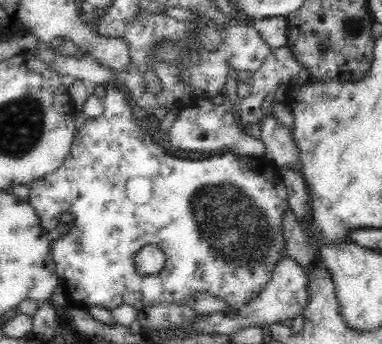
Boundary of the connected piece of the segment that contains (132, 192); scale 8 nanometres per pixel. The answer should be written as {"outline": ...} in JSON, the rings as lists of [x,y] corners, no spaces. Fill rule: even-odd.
{"outline":[[[111,83],[102,84],[104,87],[104,113],[95,118],[87,118],[83,127],[76,131],[71,151],[68,157],[63,160],[56,171],[30,182],[30,196],[28,200],[36,209],[40,219],[40,226],[44,233],[48,233],[52,226],[60,226],[60,217],[69,213],[73,216],[73,223],[65,233],[61,233],[51,244],[51,255],[55,262],[55,269],[60,277],[60,285],[68,297],[69,303],[82,309],[89,309],[91,306],[99,306],[112,311],[123,304],[129,304],[137,311],[154,304],[183,304],[187,305],[187,299],[194,299],[197,293],[207,293],[217,299],[223,300],[227,304],[228,311],[237,311],[246,306],[271,279],[273,270],[277,267],[279,260],[285,254],[286,243],[283,231],[284,215],[291,210],[288,200],[286,186],[283,184],[283,176],[279,167],[264,155],[252,158],[247,155],[235,155],[234,153],[224,153],[210,158],[193,160],[189,158],[179,158],[171,155],[165,147],[154,142],[149,132],[136,124],[136,120],[131,108],[131,100],[127,99],[126,91],[122,88],[112,86]],[[155,243],[163,253],[166,261],[163,269],[156,274],[142,275],[135,268],[135,255],[144,245]]]}

